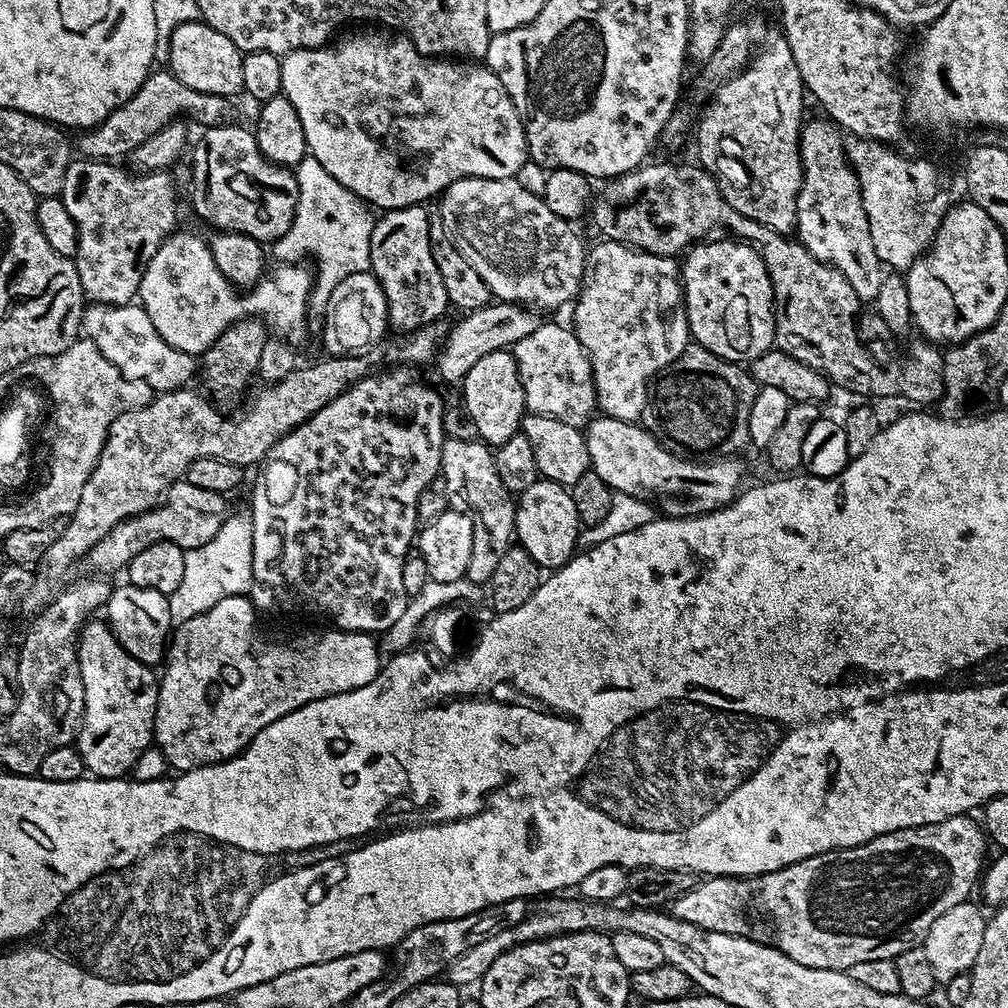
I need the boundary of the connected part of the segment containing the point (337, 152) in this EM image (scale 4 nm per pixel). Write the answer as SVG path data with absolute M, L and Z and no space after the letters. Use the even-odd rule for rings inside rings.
M368 26L365 32L352 32L349 36L341 35L321 48L303 48L288 52L281 59L282 86L281 93L298 110L298 119L302 122L302 134L306 134L306 142L311 156L346 190L350 190L359 200L376 210L391 210L394 208L409 208L412 204L423 205L424 200L439 197L440 193L448 188L455 180L462 178L506 178L516 177L524 163L528 162L528 143L524 133L524 123L510 98L506 94L506 86L498 77L480 62L457 62L452 58L437 58L435 56L423 56L414 46L410 37L403 32L389 30L383 26Z

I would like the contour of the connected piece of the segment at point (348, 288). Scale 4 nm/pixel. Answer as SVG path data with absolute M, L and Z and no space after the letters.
M371 271L350 274L350 278L342 278L342 282L334 286L334 294L330 294L322 333L324 352L329 357L358 355L379 344L389 328L386 294L382 294L382 286L375 276Z

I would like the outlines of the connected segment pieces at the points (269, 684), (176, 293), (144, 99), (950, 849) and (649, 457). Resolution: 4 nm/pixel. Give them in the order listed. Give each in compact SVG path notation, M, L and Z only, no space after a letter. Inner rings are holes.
M243 595L222 598L210 610L175 625L162 661L164 676L162 672L158 680L160 693L152 727L155 743L166 754L169 769L189 772L234 758L270 722L278 722L278 718L312 700L358 690L374 682L381 670L382 652L371 632L344 632L331 626L324 626L321 632L267 632L259 618L258 609Z
M173 231L171 236L166 237L158 246L154 258L150 258L150 262L144 265L138 293L138 304L150 316L154 329L166 343L176 350L203 354L232 323L247 316L263 317L273 333L279 334L293 346L299 345L300 339L305 339L308 327L308 295L312 289L313 277L309 269L307 272L304 266L296 262L280 262L275 265L277 268L273 270L272 276L270 272L257 280L251 288L240 291L220 273L207 243L203 239L200 241L192 232L180 231Z
M153 70L131 98L118 106L118 110L110 113L101 124L95 124L79 133L78 152L81 157L89 160L116 162L121 159L119 156L131 157L135 148L146 142L146 138L158 134L158 130L162 130L177 118L184 118L180 116L189 116L194 123L201 124L201 129L204 130L233 123L232 104L229 97L202 94L198 90L190 90L190 86L182 86L182 82L178 82L172 72Z
M968 814L963 816L945 816L942 822L905 826L902 830L881 832L878 838L866 840L863 844L853 848L825 850L822 854L805 856L798 862L786 864L773 872L752 874L747 878L741 878L736 874L712 874L697 882L694 890L677 896L675 900L671 901L670 912L671 915L677 916L682 922L690 922L692 926L698 926L702 930L721 932L731 936L747 936L753 931L751 929L752 912L756 911L762 919L769 920L772 923L772 932L776 935L776 940L774 939L775 947L779 948L781 952L785 952L790 958L794 958L794 962L798 962L802 966L817 968L818 970L846 972L850 966L856 965L857 962L875 962L877 958L895 960L898 954L902 954L902 950L921 947L927 937L927 932L934 922L942 917L946 910L951 910L954 906L958 906L959 903L967 901L972 896L972 887L975 884L977 887L978 881L982 876L982 869L986 864L984 851L990 848L990 841L982 827L981 821L979 819L971 820L970 817L971 815Z
M596 414L588 421L583 433L586 450L590 450L591 471L596 472L613 492L654 502L659 511L660 508L664 511L661 513L665 517L701 516L725 508L736 499L745 483L744 464L740 458L697 462L667 452L646 429L631 420Z

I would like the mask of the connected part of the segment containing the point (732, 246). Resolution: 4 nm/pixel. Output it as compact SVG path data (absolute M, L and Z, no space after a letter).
M731 238L693 244L682 260L682 283L688 330L699 347L733 362L757 360L773 347L776 309L772 283L762 258L749 244Z

